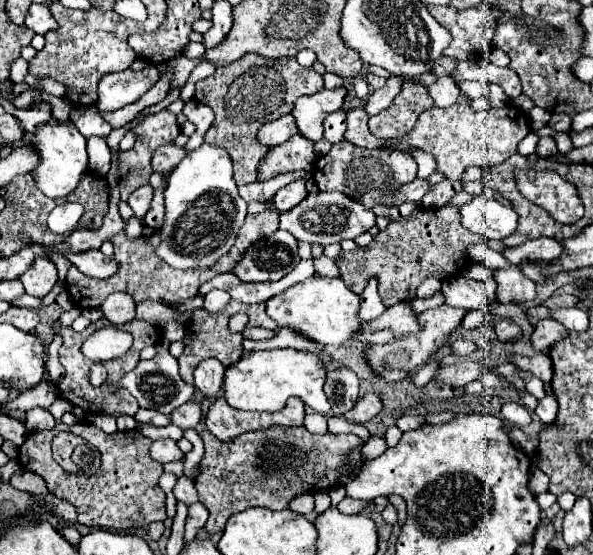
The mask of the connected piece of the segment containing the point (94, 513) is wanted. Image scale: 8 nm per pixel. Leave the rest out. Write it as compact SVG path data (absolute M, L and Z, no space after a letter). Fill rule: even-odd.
M56 424L54 430L42 430L42 432L30 432L26 436L26 442L18 448L18 462L22 468L40 474L48 490L62 500L68 500L76 506L78 524L94 526L94 528L106 528L106 530L130 530L130 528L146 528L148 524L156 520L166 520L166 494L158 486L158 478L162 474L162 464L154 462L148 454L152 440L142 436L138 430L130 434L126 432L114 432L104 434L94 424ZM58 432L72 432L84 440L92 448L100 452L102 464L98 472L92 474L68 474L62 470L62 466L52 458L52 438Z

